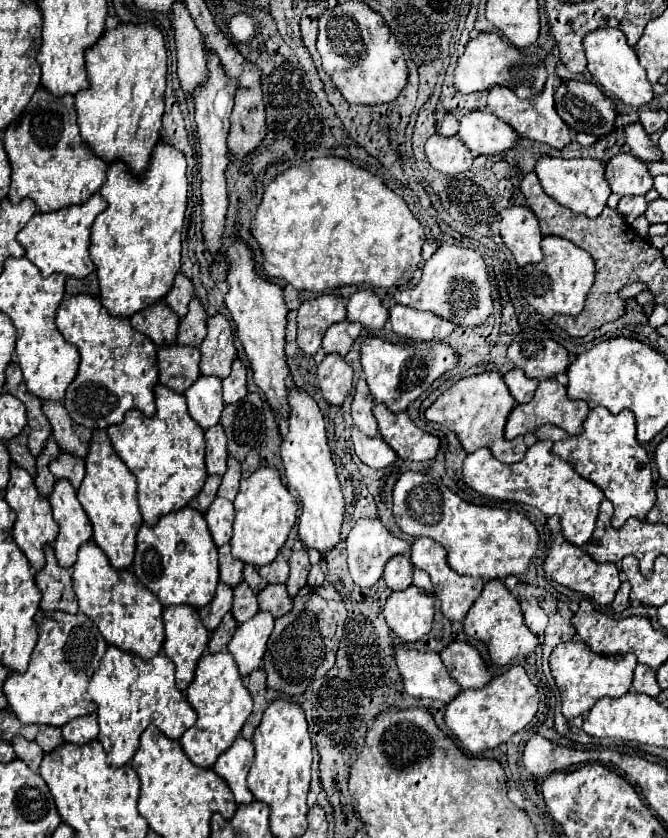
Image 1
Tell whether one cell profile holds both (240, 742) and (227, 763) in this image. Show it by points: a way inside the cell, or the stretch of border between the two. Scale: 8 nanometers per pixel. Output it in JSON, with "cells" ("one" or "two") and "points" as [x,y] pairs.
{"cells":"one","points":[[232,754]]}

